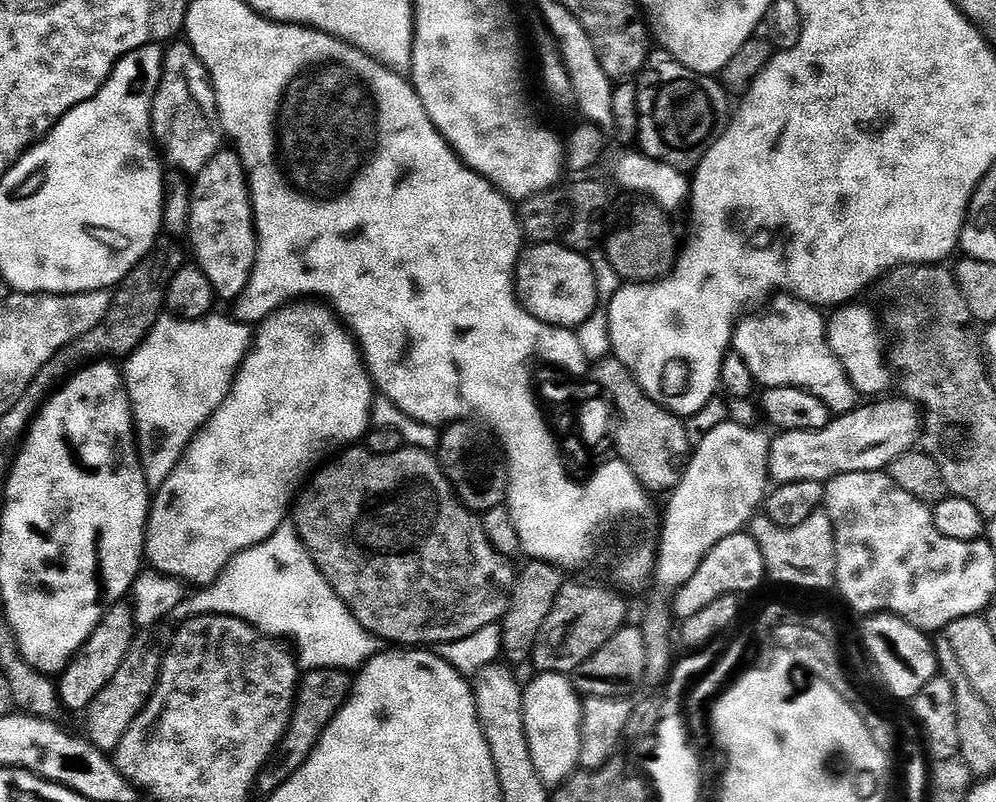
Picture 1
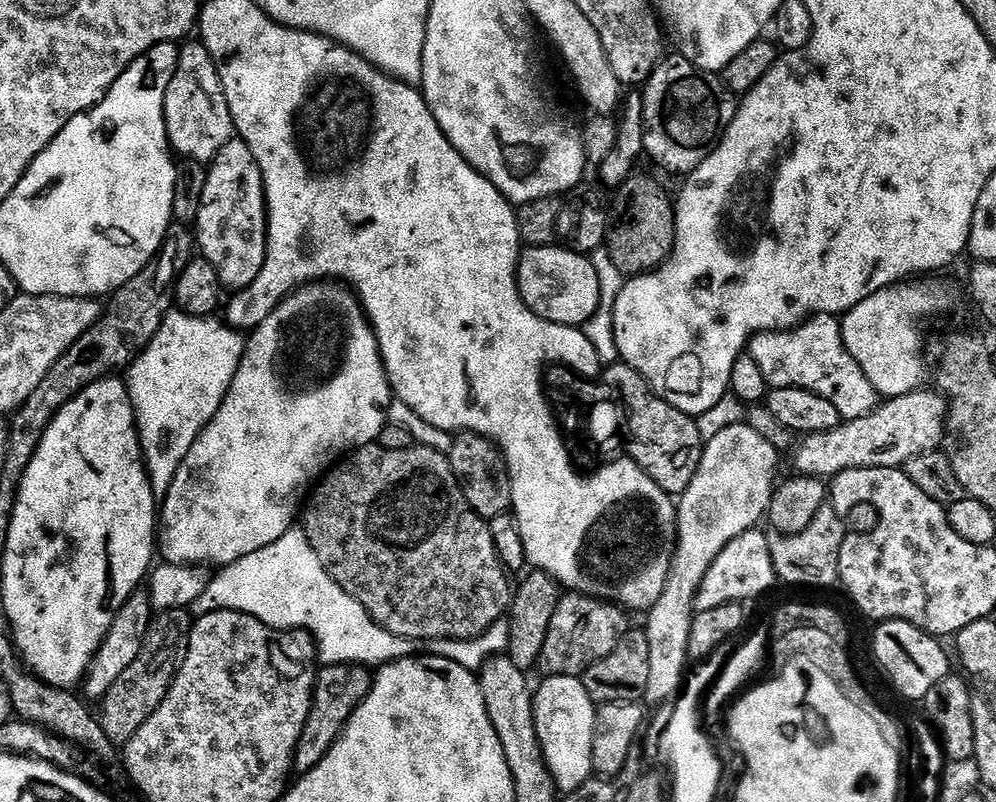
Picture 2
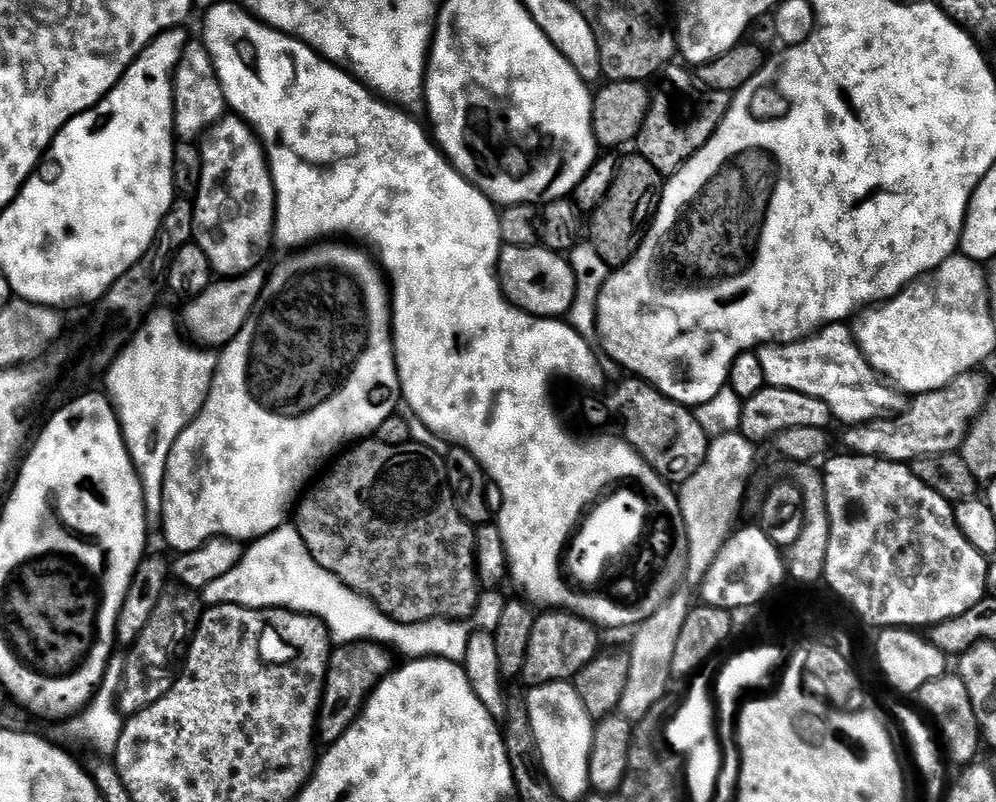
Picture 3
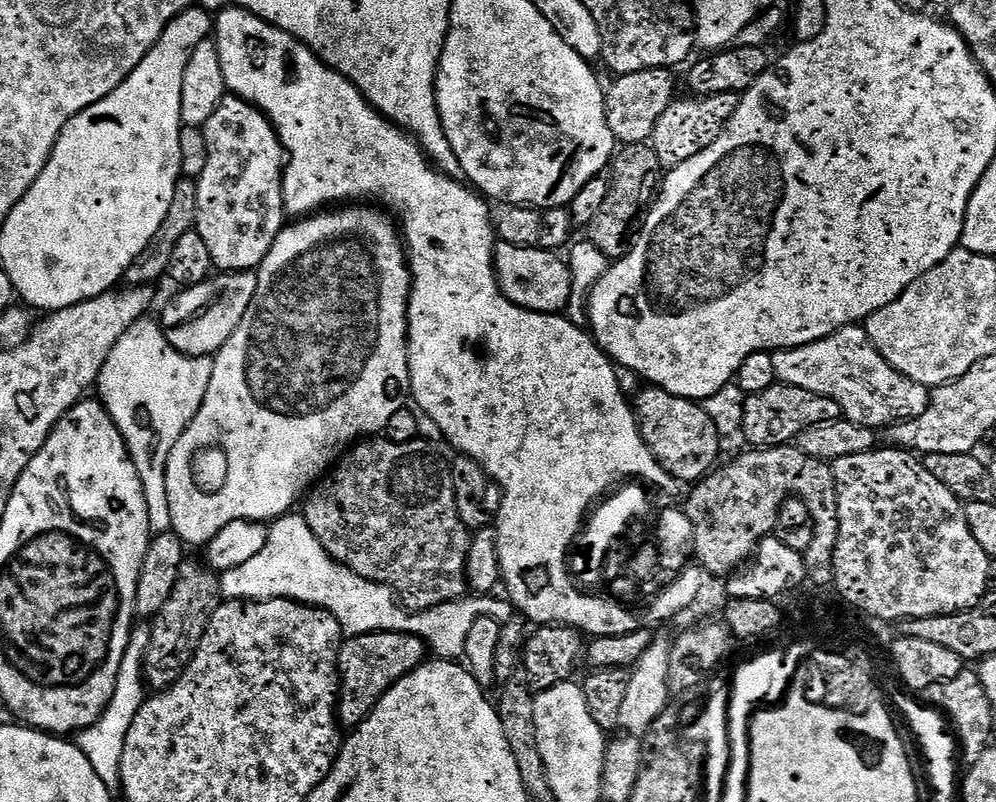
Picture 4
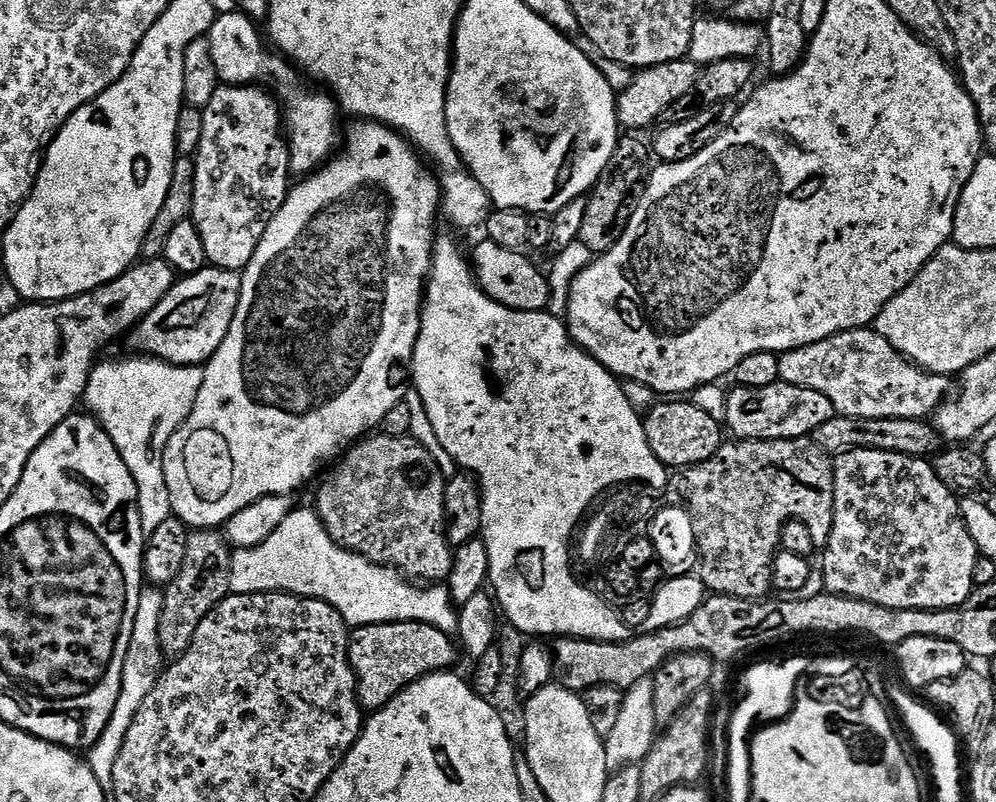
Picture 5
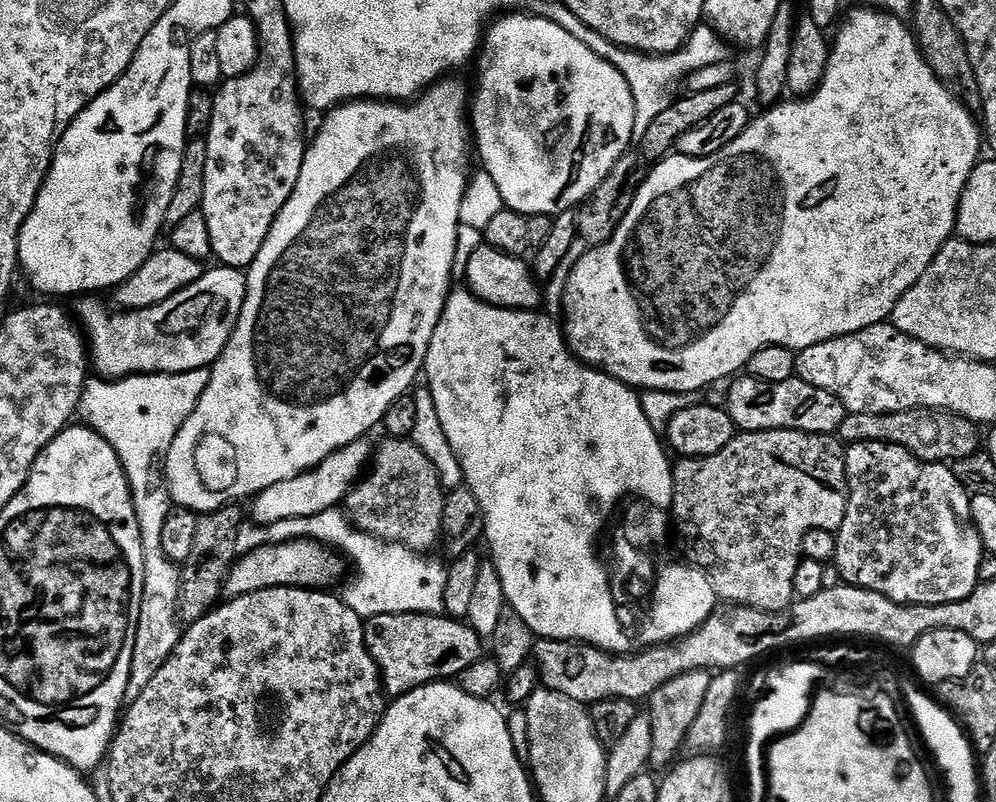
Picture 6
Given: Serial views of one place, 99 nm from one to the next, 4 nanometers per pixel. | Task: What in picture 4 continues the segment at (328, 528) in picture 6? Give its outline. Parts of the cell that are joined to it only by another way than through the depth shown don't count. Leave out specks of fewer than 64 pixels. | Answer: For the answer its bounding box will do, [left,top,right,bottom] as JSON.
[220,514,472,646]

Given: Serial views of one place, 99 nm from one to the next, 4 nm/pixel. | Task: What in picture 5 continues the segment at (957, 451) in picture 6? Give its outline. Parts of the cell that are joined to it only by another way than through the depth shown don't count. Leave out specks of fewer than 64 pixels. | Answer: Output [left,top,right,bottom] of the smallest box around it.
[814,414,942,458]

